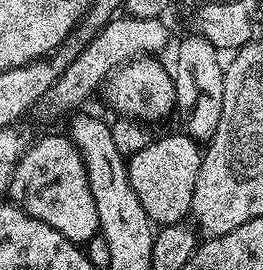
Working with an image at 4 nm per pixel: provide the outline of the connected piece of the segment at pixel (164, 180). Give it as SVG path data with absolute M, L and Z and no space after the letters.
M178 133L178 135L165 135L162 139L154 138L145 148L127 159L129 164L129 176L131 177L131 189L139 196L139 202L143 209L147 209L147 217L154 225L182 222L191 212L191 197L195 197L195 181L199 177L199 165L203 147L198 140L190 135Z

